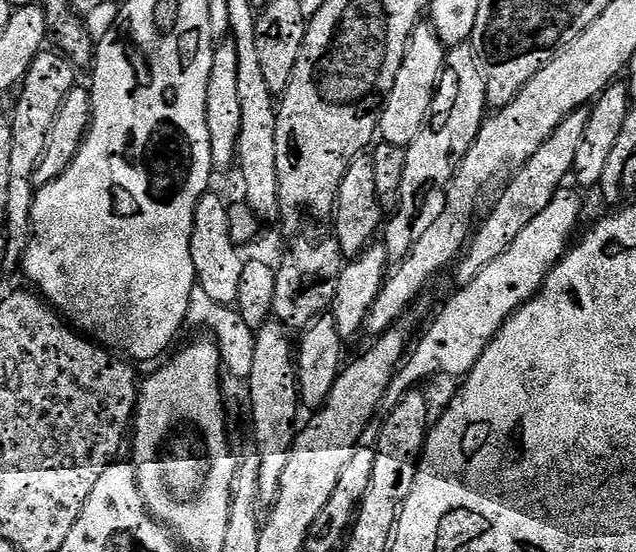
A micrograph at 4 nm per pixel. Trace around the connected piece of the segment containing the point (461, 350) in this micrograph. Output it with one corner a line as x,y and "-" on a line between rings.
563,186
552,195
545,209
515,237
515,242
483,269
470,285
460,287
444,305
421,342
414,344
410,355
397,371
377,406
377,417
367,425
360,437
360,447
374,448
387,416
399,405
406,393
416,388
425,377
440,369
447,375
464,378
478,363
487,345
505,321
538,294
554,265
569,249
581,219
581,197
570,186

